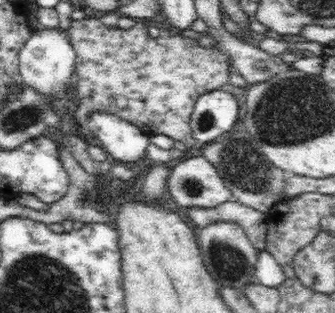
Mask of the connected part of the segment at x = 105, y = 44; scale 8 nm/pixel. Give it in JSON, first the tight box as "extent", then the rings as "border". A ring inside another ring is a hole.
{"extent":[68,18,229,148],"border":[[[99,18],[70,22],[68,40],[75,52],[76,123],[84,124],[92,113],[112,113],[147,135],[165,134],[192,148],[190,120],[195,103],[206,92],[229,82],[228,57],[214,47],[200,47],[191,37],[150,37],[148,23],[138,21],[130,29],[105,26]]]}

